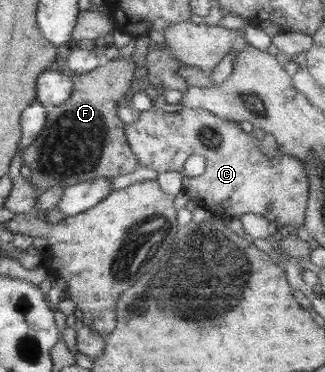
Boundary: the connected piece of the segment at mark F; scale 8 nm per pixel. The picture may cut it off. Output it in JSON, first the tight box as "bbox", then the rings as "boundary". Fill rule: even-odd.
{"bbox":[24,58,139,192],"boundary":[[[129,58],[99,62],[95,69],[74,74],[74,92],[64,105],[50,108],[46,127],[39,141],[24,152],[24,163],[31,171],[29,181],[40,192],[61,184],[72,186],[99,176],[112,178],[131,173],[139,163],[125,138],[125,126],[118,118],[119,101],[131,93],[134,64]]]}

